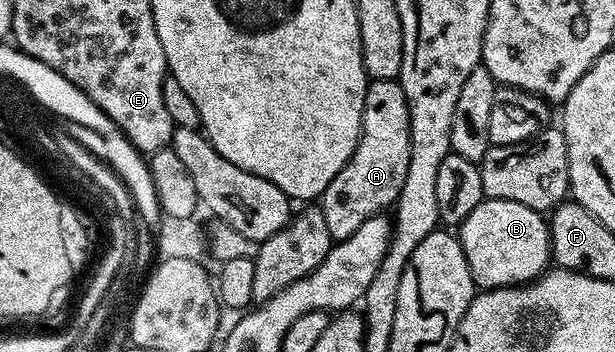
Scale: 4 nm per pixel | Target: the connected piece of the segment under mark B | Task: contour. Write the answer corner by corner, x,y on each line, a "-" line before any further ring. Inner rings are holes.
488,198
482,200
481,204
475,206
475,210
471,210
471,214
467,214
467,218
459,225
459,239
474,285
481,290
528,284
530,280
536,280
551,264
548,219
542,213
531,210
531,206
522,206
519,202

